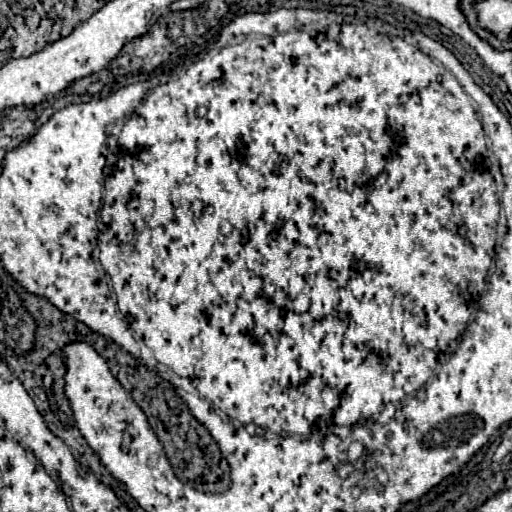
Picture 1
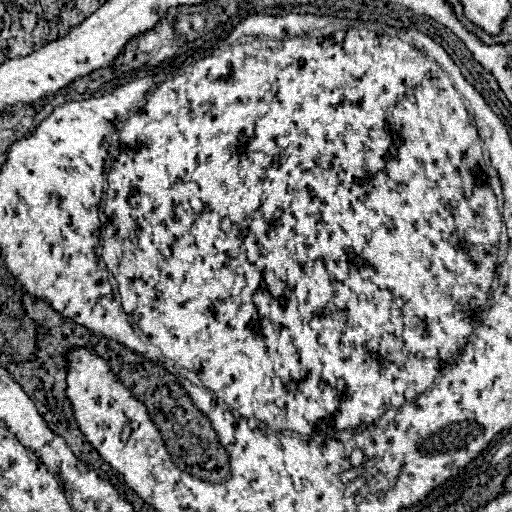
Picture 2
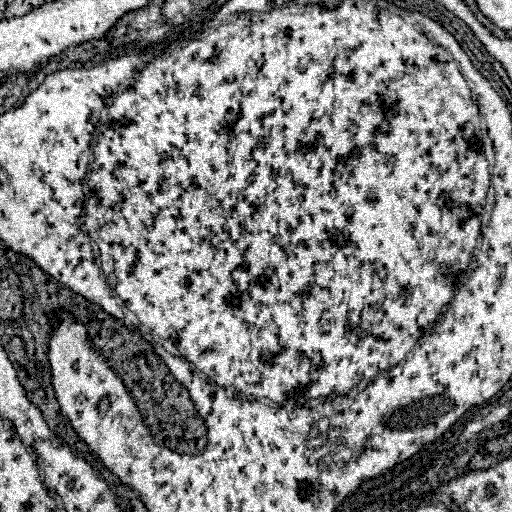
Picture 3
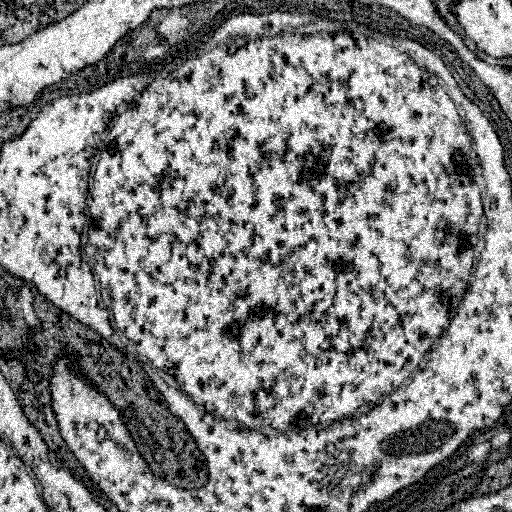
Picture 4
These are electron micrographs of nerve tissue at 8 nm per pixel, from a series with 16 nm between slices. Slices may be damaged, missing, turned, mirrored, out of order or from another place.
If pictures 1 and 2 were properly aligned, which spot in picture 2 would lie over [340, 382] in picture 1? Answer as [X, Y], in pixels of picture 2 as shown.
[339, 383]

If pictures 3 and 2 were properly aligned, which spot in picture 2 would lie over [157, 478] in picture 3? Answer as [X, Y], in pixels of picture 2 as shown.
[179, 502]

